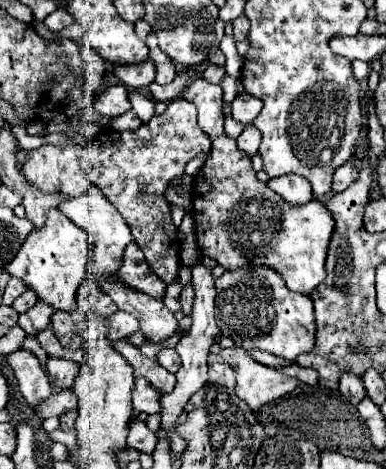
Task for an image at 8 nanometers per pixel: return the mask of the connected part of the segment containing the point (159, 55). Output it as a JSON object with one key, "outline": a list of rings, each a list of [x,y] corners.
{"outline":[[[158,44],[150,46],[150,56],[148,58],[156,66],[156,82],[158,84],[168,84],[170,80],[174,80],[174,76],[176,76],[176,64],[170,60],[170,56],[166,56],[166,52],[162,52],[158,48]]]}

